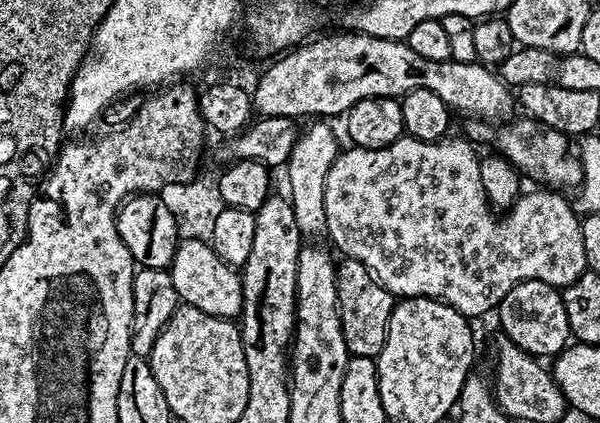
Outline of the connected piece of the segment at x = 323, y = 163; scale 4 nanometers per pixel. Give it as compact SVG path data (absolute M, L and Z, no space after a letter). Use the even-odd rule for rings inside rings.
M313 122L305 133L303 131L296 137L287 163L289 170L288 199L293 206L295 222L299 222L302 237L322 236L327 233L327 209L323 207L323 186L327 178L327 170L331 170L333 160L338 154L339 145L328 128L328 123Z

